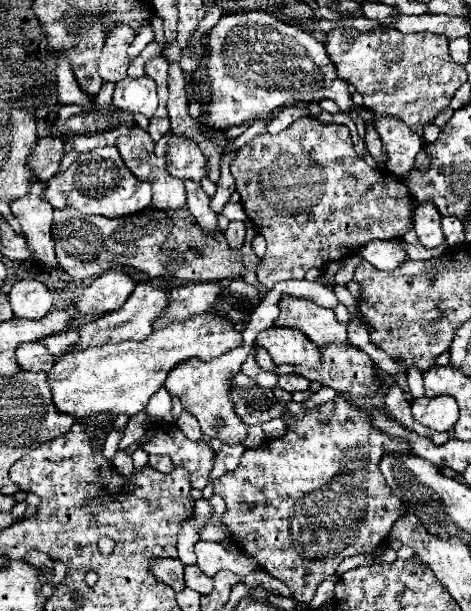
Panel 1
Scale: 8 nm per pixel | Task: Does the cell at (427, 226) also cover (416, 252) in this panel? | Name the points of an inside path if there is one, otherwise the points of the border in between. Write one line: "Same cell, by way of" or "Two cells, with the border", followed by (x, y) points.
Two cells, with the border (419, 241), (420, 244), (424, 246), (424, 248), (429, 249), (436, 248), (443, 244), (445, 241)

